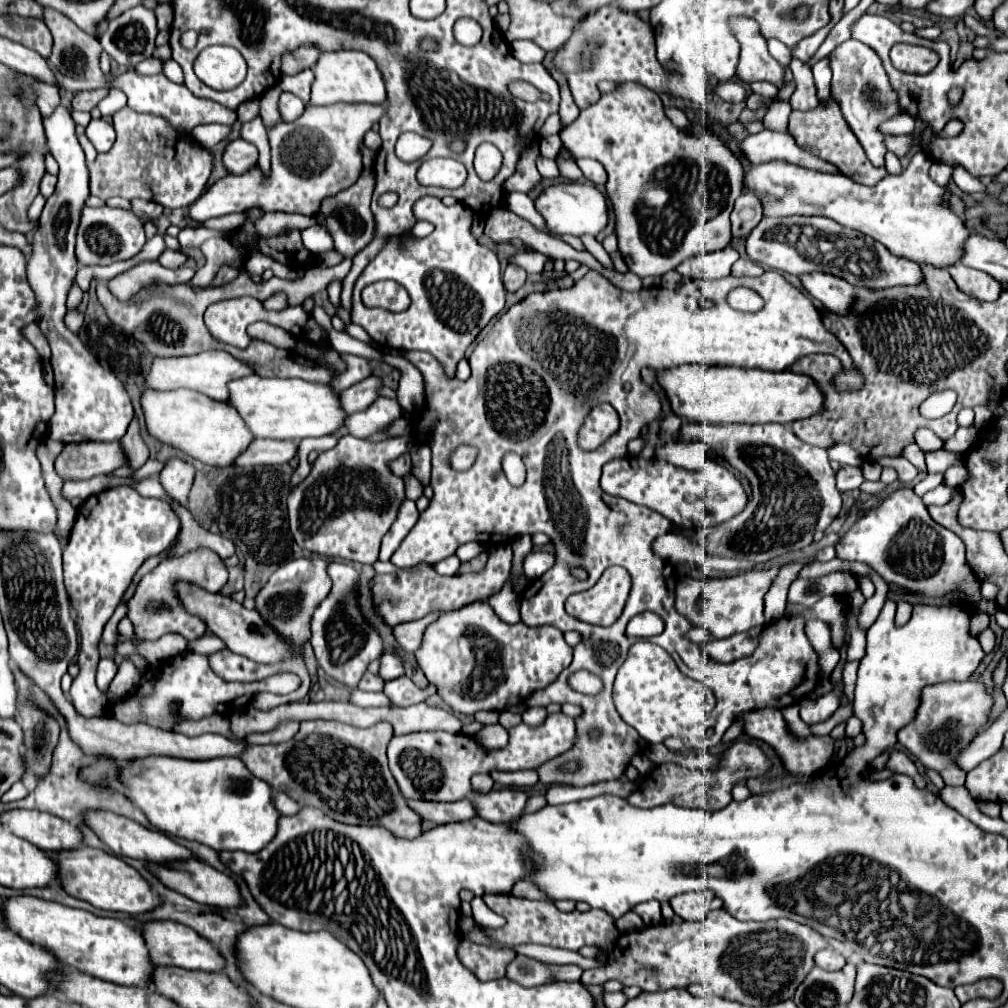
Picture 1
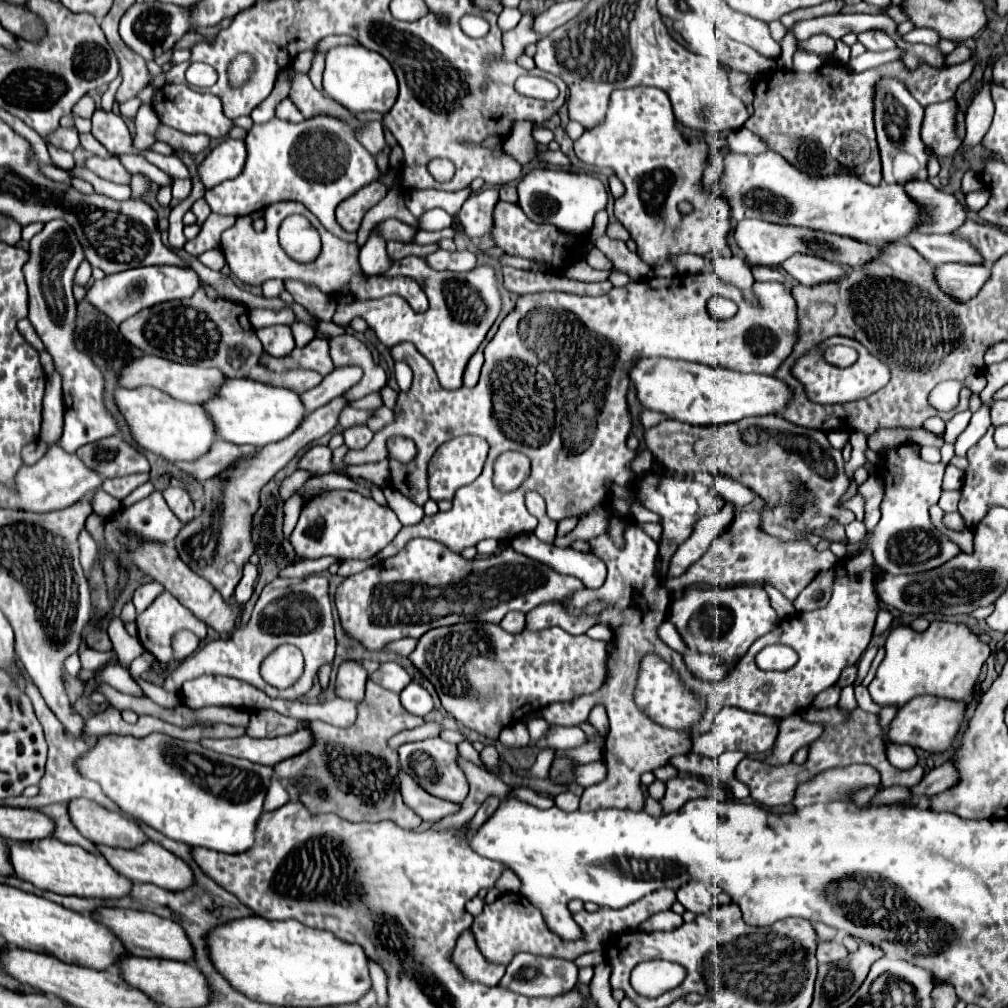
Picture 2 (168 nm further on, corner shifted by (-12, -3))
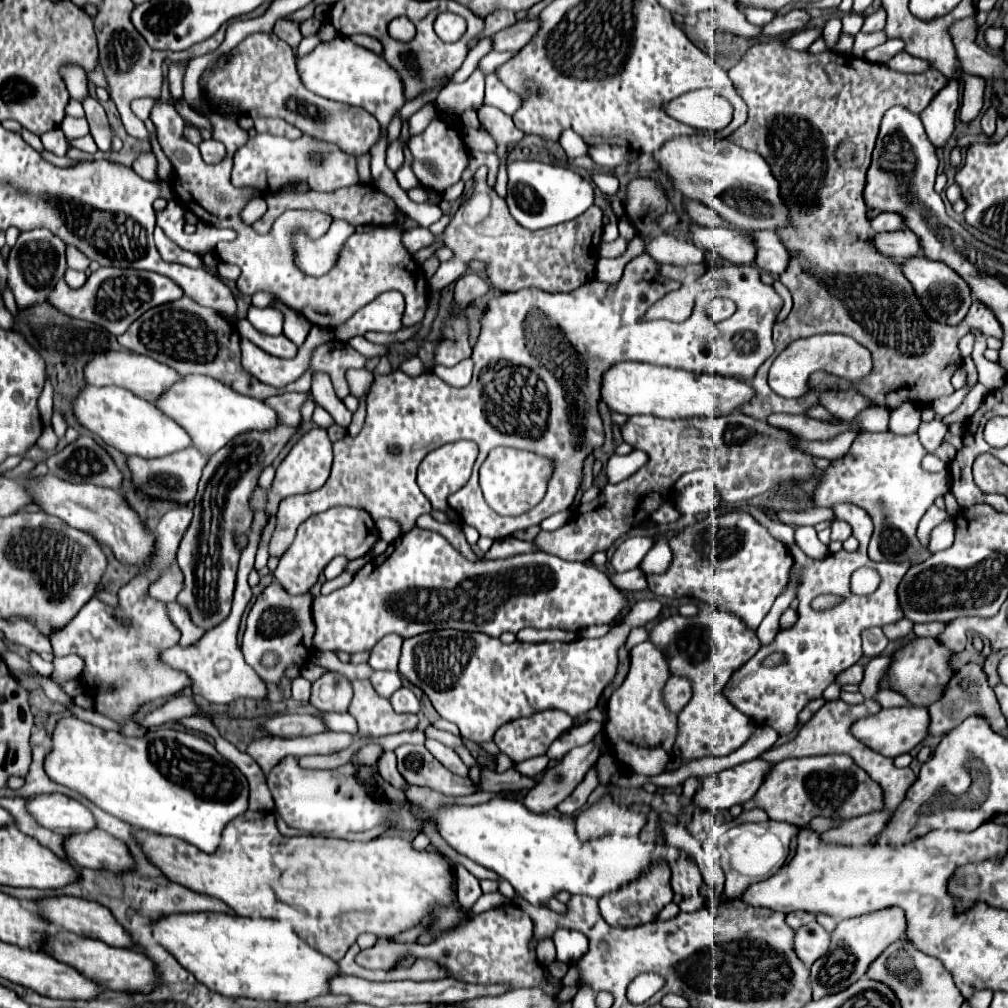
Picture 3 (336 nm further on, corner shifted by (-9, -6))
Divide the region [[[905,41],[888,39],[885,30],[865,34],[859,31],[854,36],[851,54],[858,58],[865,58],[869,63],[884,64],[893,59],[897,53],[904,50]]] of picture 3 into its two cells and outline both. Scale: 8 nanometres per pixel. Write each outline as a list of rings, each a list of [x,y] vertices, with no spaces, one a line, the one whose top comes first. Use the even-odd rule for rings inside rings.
[[[885,30],[881,32],[873,32],[872,34],[865,34],[859,31],[857,35],[854,36],[854,43],[851,54],[858,58],[864,58],[865,52],[868,49],[885,43],[888,40]]]
[[[888,39],[885,43],[868,49],[868,51],[865,52],[864,58],[868,60],[869,63],[888,63],[897,53],[904,50],[904,47],[905,41],[902,41],[901,39]]]

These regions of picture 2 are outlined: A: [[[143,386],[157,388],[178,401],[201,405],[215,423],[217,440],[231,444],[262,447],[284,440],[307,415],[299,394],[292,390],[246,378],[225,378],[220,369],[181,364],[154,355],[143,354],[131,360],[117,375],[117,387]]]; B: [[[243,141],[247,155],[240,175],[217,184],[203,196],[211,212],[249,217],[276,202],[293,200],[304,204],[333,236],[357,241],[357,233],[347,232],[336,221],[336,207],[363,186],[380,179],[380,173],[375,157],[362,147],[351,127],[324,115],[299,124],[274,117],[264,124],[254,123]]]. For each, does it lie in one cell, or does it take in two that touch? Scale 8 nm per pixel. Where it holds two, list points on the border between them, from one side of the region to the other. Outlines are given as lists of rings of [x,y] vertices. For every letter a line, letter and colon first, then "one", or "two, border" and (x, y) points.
A: two, border (225, 378), (216, 388), (214, 394), (200, 404)
B: one

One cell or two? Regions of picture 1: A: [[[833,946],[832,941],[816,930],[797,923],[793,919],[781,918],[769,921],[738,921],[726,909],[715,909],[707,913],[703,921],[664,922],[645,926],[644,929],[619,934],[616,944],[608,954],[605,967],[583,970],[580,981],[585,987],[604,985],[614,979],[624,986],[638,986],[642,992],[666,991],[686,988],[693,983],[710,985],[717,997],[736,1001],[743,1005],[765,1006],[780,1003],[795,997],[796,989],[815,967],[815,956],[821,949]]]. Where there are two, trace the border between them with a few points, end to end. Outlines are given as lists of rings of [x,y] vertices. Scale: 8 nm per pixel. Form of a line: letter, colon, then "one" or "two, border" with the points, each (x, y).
A: one

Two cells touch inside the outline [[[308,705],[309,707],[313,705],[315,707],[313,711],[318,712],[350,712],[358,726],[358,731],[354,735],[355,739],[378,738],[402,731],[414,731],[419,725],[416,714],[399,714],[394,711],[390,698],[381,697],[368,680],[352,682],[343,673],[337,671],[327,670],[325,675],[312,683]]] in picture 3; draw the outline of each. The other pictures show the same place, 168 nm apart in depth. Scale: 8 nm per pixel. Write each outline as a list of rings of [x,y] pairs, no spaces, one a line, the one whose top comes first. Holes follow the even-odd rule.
[[[327,670],[325,675],[312,683],[308,705],[309,707],[312,705],[315,707],[313,711],[345,713],[349,710],[349,705],[351,705],[353,694],[352,681],[350,681],[347,676],[337,671]]]
[[[368,680],[353,681],[352,687],[354,694],[348,712],[357,722],[355,739],[378,738],[417,729],[417,715],[394,711],[390,698],[381,697]]]

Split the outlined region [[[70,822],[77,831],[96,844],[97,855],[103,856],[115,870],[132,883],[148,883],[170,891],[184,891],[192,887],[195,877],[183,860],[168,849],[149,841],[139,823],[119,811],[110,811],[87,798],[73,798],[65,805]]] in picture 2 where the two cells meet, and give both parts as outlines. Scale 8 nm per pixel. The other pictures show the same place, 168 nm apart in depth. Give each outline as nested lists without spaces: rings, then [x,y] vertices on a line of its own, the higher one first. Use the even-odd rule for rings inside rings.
[[[73,798],[65,805],[70,822],[94,844],[134,848],[149,841],[139,823],[119,811],[110,811],[87,798]]]
[[[146,841],[134,848],[102,844],[98,844],[96,848],[97,855],[103,856],[113,870],[121,873],[121,876],[125,876],[132,883],[154,884],[170,891],[184,891],[184,888],[192,887],[195,883],[195,877],[188,864],[155,842]]]

